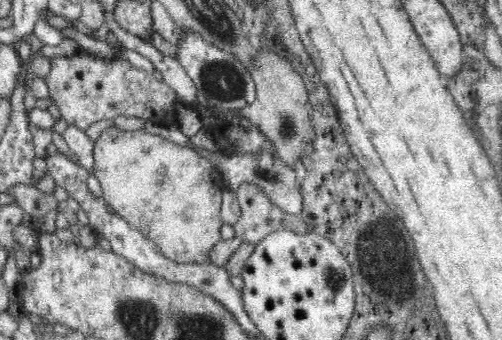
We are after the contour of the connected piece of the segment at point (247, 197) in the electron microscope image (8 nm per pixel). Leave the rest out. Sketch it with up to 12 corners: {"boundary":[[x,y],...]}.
{"boundary":[[256,183],[235,193],[242,212],[233,226],[244,242],[292,227],[291,217]]}

